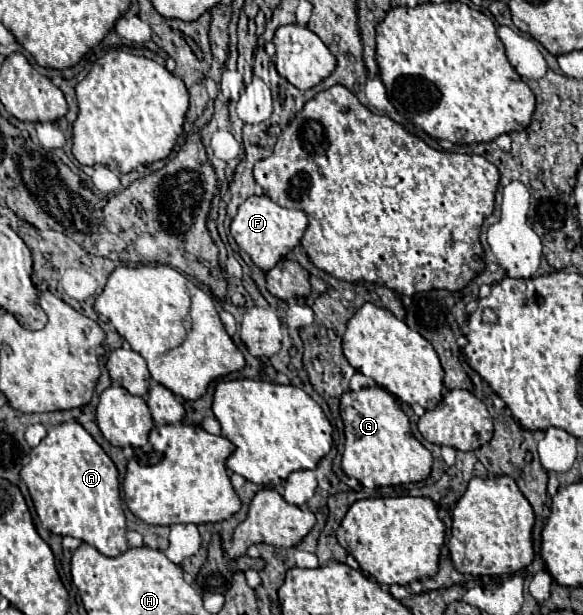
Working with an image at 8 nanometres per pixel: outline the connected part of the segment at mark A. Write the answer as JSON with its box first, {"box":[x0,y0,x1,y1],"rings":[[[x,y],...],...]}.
{"box":[21,423,129,557],"rings":[[[61,423],[49,429],[47,437],[31,451],[29,463],[21,469],[37,517],[55,535],[77,537],[107,557],[129,549],[127,521],[121,504],[120,481],[115,463],[79,423]]]}

